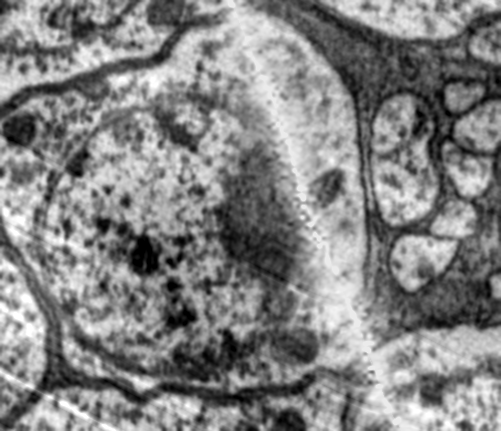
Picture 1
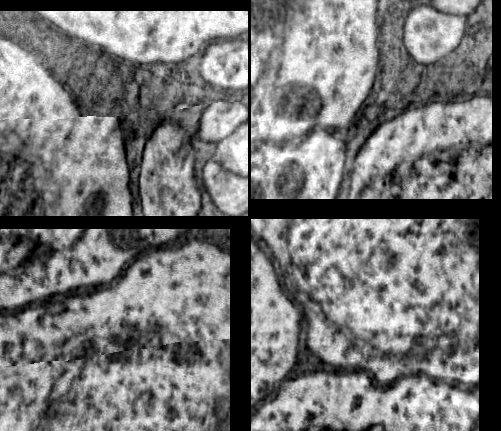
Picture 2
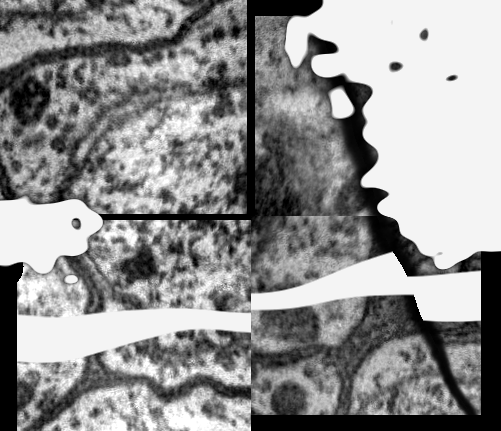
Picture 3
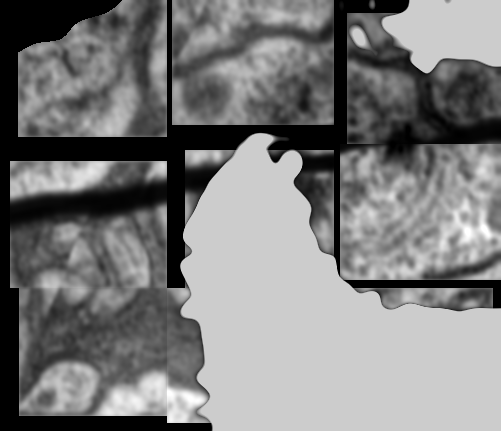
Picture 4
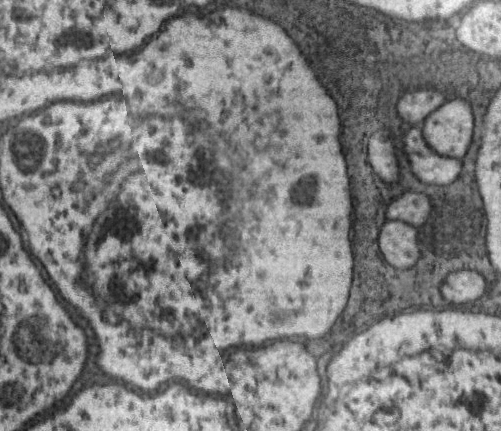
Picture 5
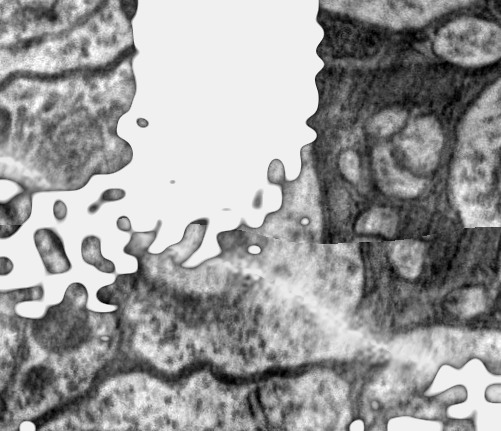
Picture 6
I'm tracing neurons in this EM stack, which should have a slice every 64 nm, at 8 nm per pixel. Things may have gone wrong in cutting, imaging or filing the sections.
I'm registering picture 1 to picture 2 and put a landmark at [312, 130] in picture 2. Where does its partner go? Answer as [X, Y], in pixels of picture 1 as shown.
[308, 375]

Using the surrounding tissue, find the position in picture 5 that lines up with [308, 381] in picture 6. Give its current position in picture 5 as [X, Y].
[272, 355]

